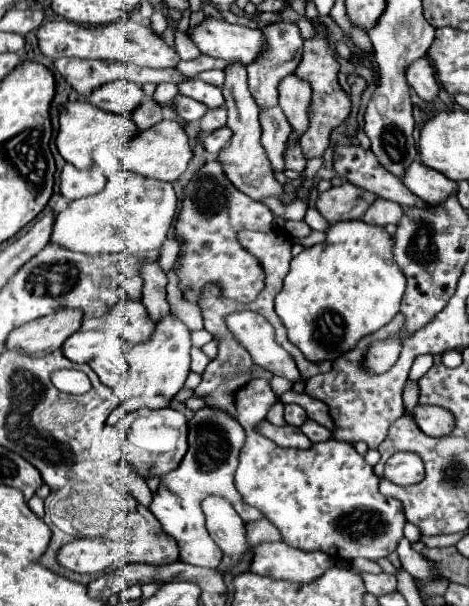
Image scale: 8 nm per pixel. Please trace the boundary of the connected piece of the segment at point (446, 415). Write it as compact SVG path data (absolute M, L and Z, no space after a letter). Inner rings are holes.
M407 381L403 403L405 411L413 417L417 427L429 437L443 437L453 431L453 415L450 411L437 406L419 405L419 385L415 381Z

